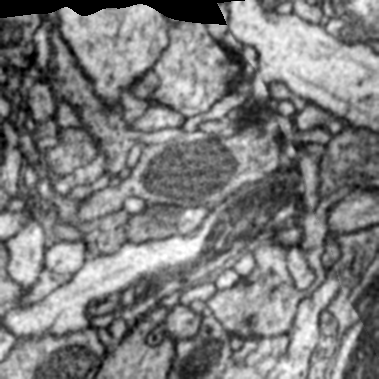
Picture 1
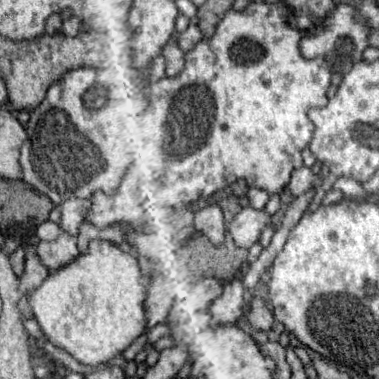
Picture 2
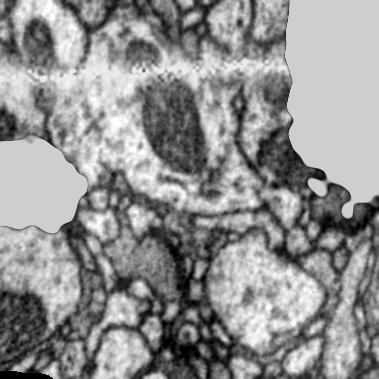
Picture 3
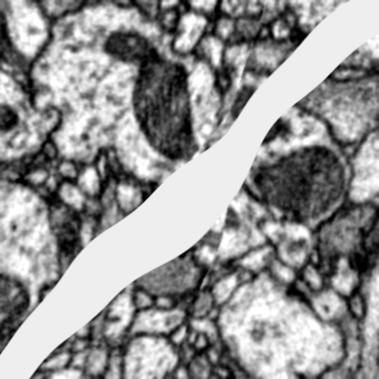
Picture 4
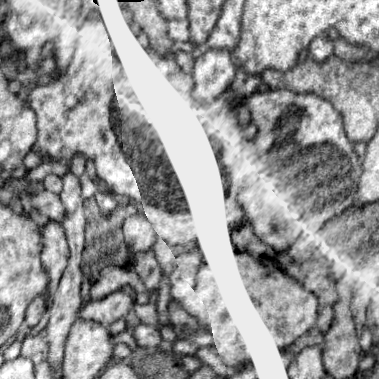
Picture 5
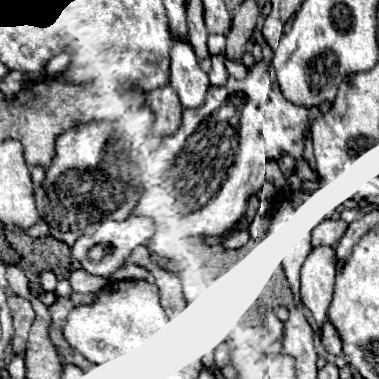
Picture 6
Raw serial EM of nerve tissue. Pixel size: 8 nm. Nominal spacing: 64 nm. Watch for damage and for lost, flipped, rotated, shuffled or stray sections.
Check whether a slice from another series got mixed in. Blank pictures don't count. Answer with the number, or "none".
1

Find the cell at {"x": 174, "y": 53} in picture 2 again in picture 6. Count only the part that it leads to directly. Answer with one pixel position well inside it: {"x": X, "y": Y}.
{"x": 188, "y": 78}

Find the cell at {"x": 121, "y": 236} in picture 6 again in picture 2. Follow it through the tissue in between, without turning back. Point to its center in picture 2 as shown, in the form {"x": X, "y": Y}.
{"x": 73, "y": 211}

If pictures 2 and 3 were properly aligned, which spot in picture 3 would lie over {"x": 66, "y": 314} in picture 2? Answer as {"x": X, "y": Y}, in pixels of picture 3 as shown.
{"x": 292, "y": 307}

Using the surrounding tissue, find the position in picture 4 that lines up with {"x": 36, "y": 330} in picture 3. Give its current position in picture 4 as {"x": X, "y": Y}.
{"x": 18, "y": 309}

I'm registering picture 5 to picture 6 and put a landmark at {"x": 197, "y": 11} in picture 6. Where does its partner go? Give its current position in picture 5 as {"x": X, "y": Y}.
{"x": 201, "y": 4}

